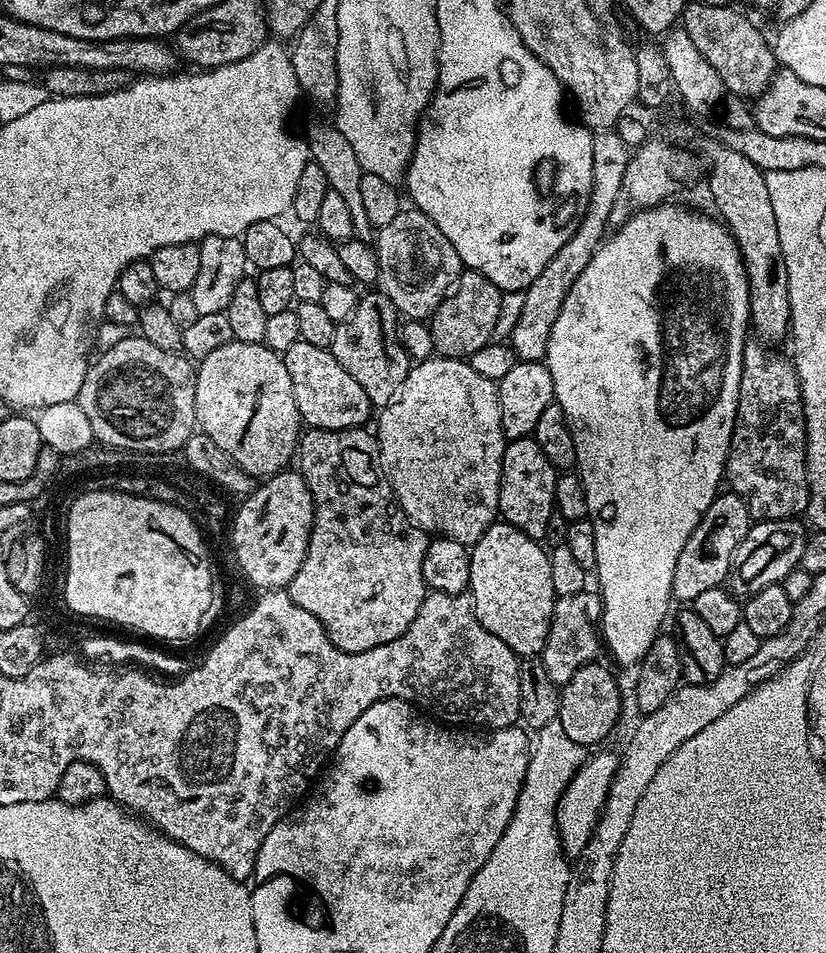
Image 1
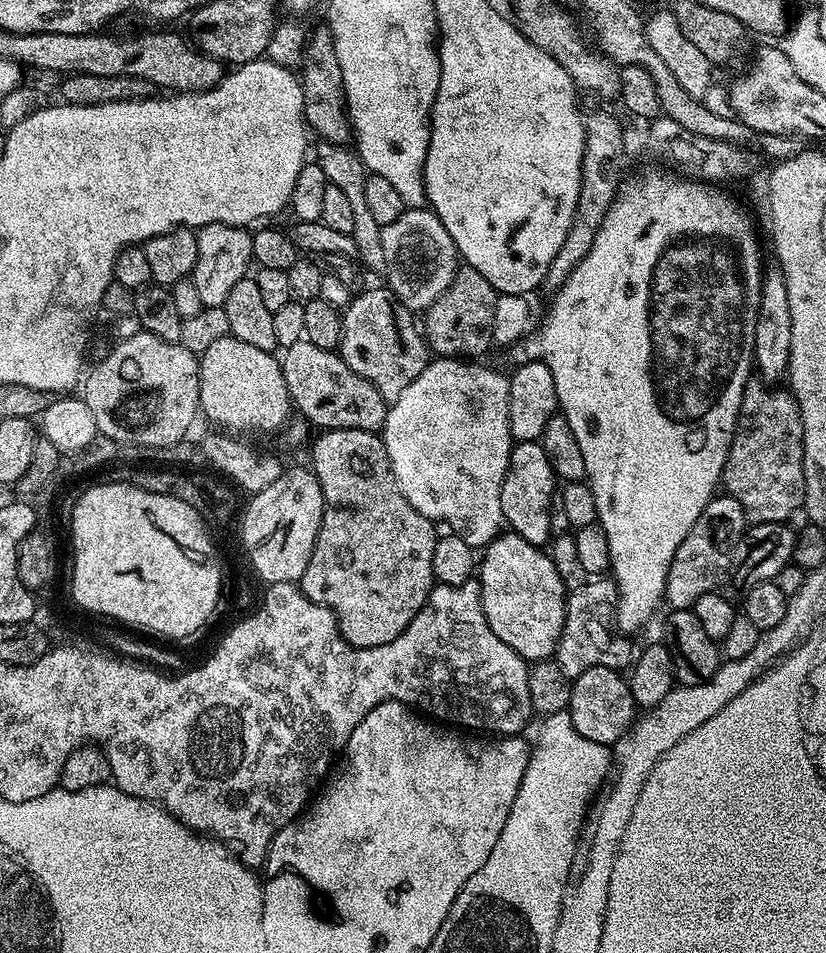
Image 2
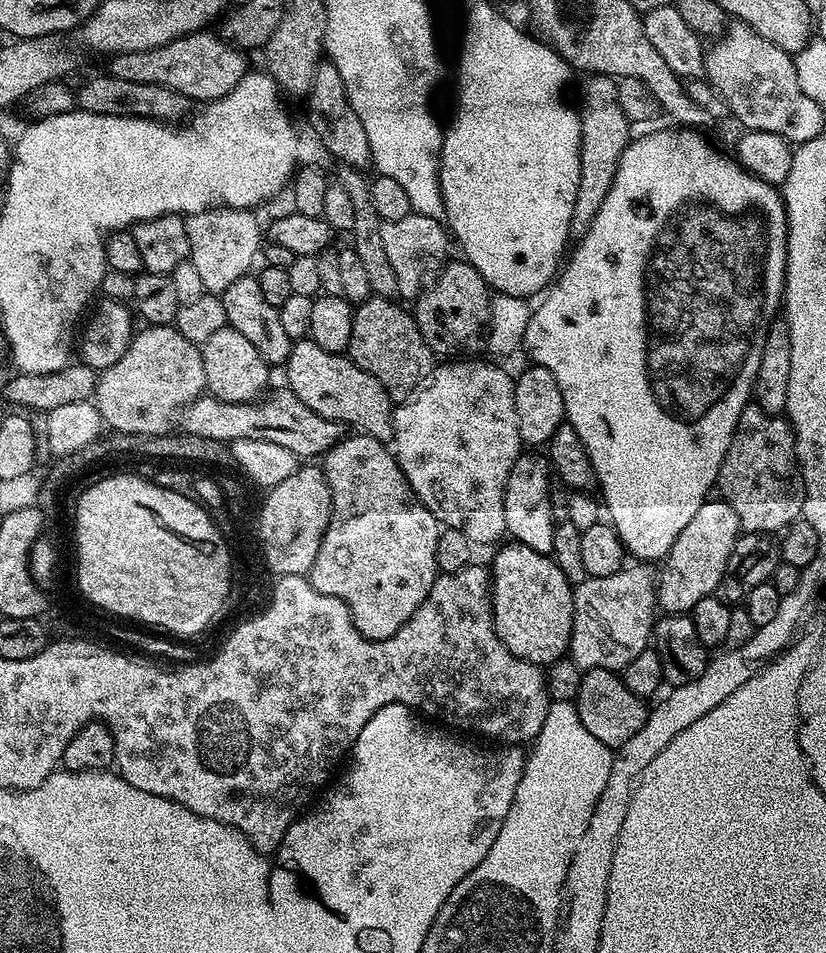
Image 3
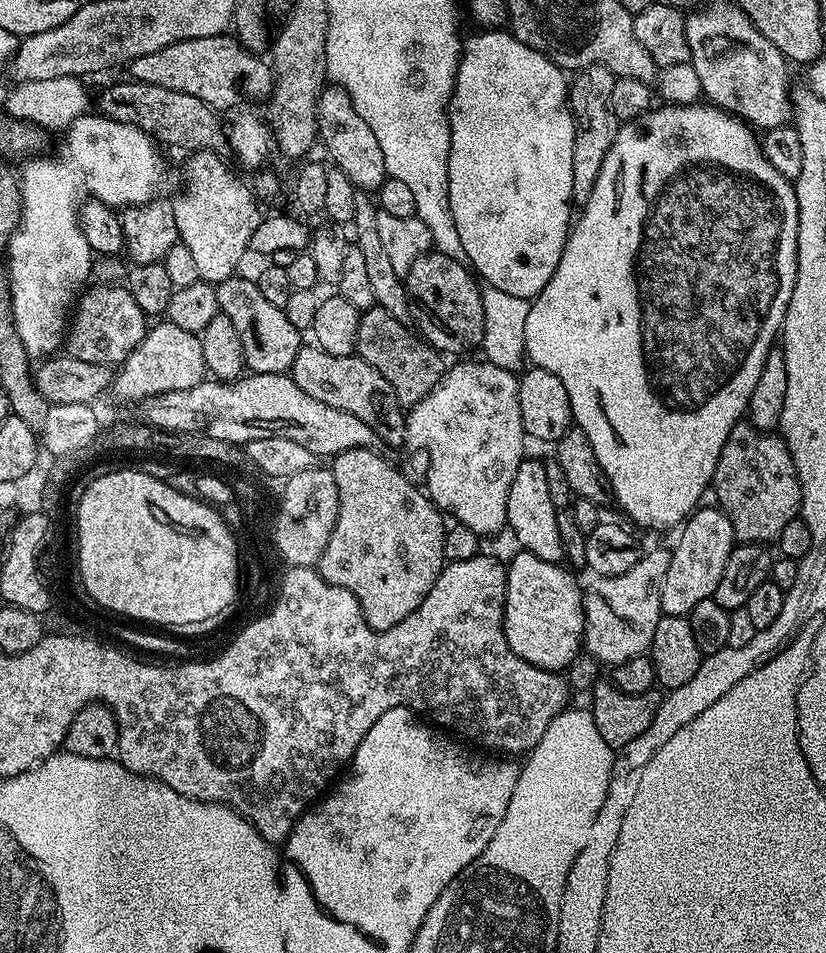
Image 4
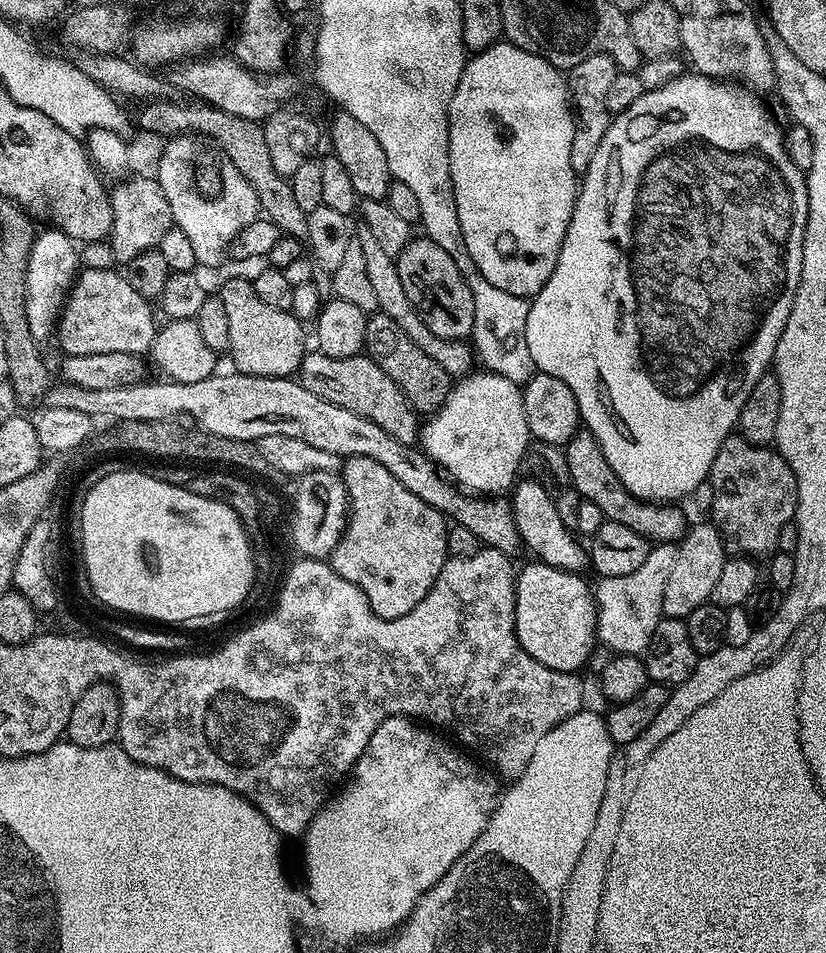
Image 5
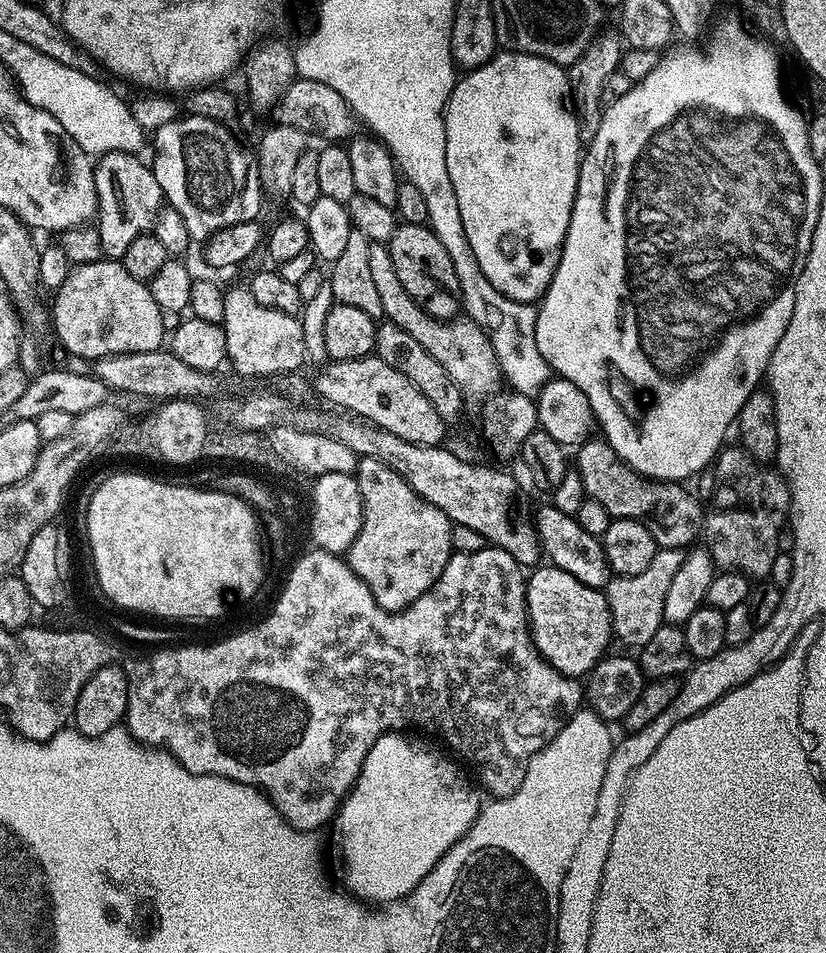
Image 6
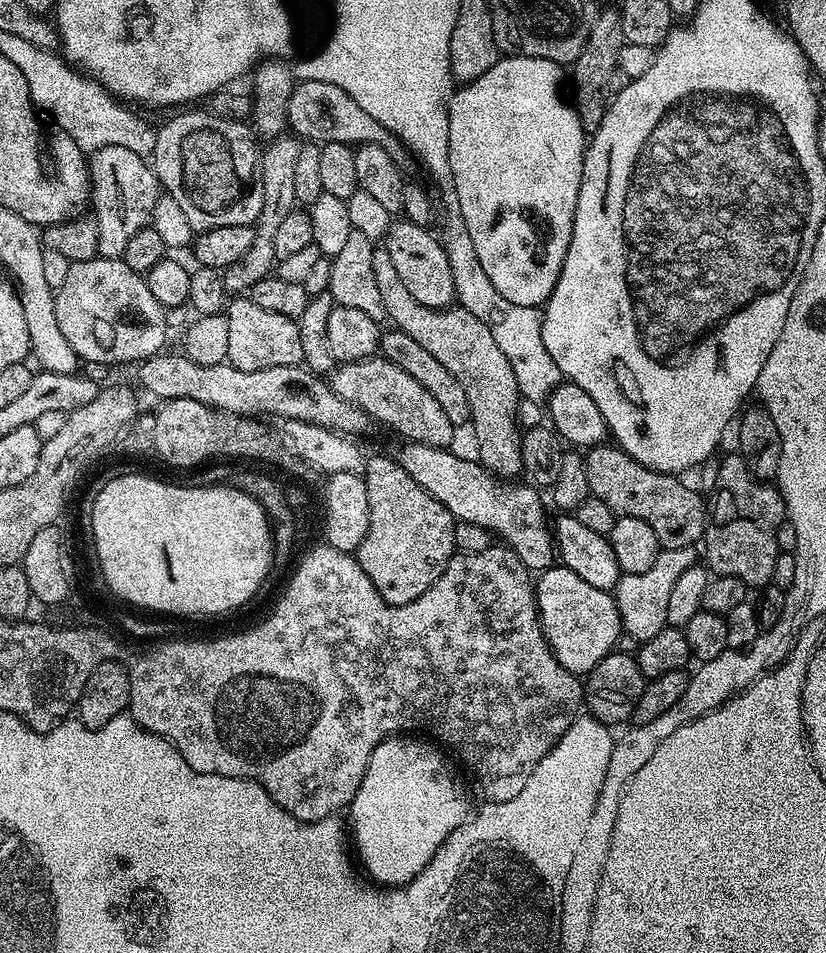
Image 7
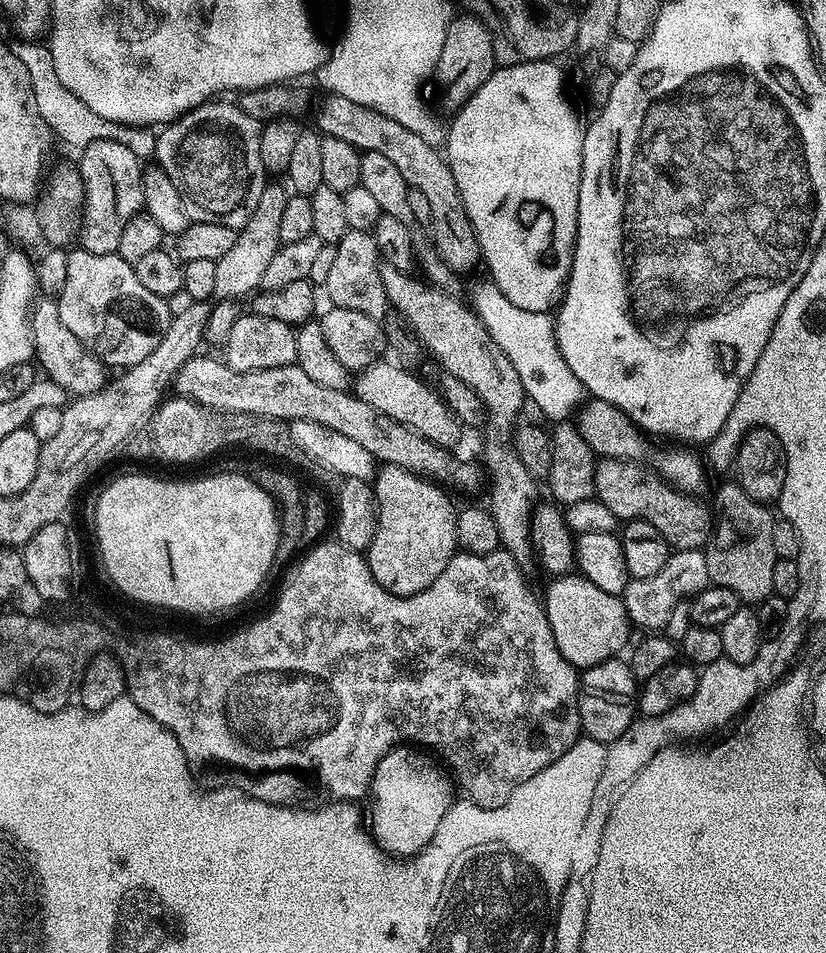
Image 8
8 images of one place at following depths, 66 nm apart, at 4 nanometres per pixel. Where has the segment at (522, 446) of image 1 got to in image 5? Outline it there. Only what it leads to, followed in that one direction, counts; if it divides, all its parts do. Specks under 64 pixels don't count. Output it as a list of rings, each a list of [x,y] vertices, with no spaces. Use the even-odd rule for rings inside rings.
[[[521,479],[510,492],[512,513],[518,526],[521,545],[527,551],[529,548],[536,555],[533,557],[541,564],[549,564],[563,572],[583,573],[583,568],[587,569],[590,564],[589,549],[585,545],[583,548],[573,529],[566,522],[562,522],[562,514],[558,514],[553,493],[543,483],[529,479]]]

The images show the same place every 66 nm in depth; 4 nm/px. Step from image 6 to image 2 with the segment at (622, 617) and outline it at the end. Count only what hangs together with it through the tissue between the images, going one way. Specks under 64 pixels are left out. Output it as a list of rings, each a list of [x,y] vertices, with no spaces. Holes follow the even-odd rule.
[[[592,578],[580,588],[573,588],[567,593],[568,605],[566,618],[562,626],[560,641],[554,653],[554,659],[562,674],[574,678],[582,674],[582,670],[590,670],[590,666],[606,666],[624,670],[631,665],[634,659],[634,648],[627,644],[625,637],[620,634],[611,636],[598,621],[592,620],[588,624],[588,604],[596,612],[604,612],[613,607],[618,593],[615,583],[608,578]]]

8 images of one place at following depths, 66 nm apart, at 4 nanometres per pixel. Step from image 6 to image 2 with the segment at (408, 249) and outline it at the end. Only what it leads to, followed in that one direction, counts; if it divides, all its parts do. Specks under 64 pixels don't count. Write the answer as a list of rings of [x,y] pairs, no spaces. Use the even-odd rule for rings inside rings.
[[[461,265],[447,292],[425,311],[422,332],[429,349],[443,359],[474,358],[477,357],[474,355],[484,353],[492,344],[497,295],[496,288],[478,270]]]

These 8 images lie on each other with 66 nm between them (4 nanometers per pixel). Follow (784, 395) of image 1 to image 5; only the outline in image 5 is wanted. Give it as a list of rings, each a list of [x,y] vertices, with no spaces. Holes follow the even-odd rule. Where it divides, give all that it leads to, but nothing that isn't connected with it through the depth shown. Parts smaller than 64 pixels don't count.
[[[727,436],[712,463],[711,523],[737,553],[753,558],[768,558],[779,546],[782,526],[796,514],[794,470],[780,457],[775,447],[752,444],[745,436]]]

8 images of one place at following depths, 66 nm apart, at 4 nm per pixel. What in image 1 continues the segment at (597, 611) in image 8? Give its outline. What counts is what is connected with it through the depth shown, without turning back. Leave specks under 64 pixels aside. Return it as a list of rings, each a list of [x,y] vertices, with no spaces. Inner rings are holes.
[[[503,522],[490,525],[470,551],[468,592],[478,622],[487,632],[502,638],[517,656],[539,657],[550,634],[557,598],[550,579],[549,553],[533,537]]]

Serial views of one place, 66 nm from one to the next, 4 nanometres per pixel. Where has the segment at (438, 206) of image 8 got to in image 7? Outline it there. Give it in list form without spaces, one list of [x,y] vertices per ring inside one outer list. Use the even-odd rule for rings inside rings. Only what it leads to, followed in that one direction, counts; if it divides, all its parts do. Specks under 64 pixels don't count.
[[[325,80],[299,81],[288,99],[287,118],[291,131],[297,137],[313,143],[342,142],[353,146],[379,144],[397,160],[403,159],[406,154],[403,144],[392,131],[362,110],[358,102],[341,87]]]

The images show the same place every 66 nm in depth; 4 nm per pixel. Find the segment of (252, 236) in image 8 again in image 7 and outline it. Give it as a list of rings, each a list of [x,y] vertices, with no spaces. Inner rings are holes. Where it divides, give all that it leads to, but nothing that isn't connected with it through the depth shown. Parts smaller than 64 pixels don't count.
[[[285,134],[269,141],[261,151],[260,157],[260,177],[262,178],[263,204],[260,216],[255,222],[254,242],[250,242],[250,250],[240,261],[229,266],[223,271],[224,288],[230,294],[244,294],[251,291],[253,284],[260,281],[262,277],[271,275],[276,264],[274,254],[275,231],[278,230],[279,223],[286,218],[296,206],[295,189],[295,163],[301,143],[297,137]]]

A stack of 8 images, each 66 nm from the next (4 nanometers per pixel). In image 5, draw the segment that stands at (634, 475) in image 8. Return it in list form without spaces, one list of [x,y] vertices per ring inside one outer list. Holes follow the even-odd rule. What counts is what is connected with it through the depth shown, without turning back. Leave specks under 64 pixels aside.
[[[587,430],[574,433],[563,445],[566,464],[569,466],[571,487],[580,495],[581,500],[594,502],[598,510],[602,510],[605,520],[622,522],[622,526],[630,526],[638,534],[642,534],[649,542],[676,542],[683,537],[689,527],[690,520],[684,517],[684,512],[675,503],[654,504],[647,500],[639,500],[610,470],[606,458],[602,454],[602,446],[594,438],[594,434]]]

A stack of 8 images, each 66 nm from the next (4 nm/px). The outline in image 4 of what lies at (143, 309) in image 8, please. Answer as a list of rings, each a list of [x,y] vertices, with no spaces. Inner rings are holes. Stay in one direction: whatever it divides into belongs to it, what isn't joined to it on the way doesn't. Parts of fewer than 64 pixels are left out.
[[[93,283],[74,305],[74,315],[66,332],[66,352],[85,362],[116,366],[135,350],[138,342],[142,342],[145,331],[144,312],[127,287]]]

